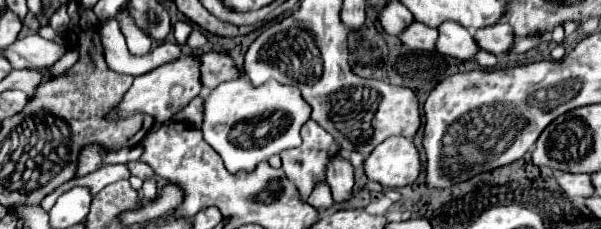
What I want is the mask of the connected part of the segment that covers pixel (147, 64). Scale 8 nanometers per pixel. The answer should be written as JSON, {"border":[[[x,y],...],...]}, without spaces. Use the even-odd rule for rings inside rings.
{"border":[[[115,18],[101,22],[99,30],[101,30],[101,40],[103,40],[105,61],[113,72],[141,76],[169,60],[175,60],[175,58],[163,58],[163,56],[169,56],[163,44],[152,49],[145,56],[133,56],[127,50],[125,38]]]}

